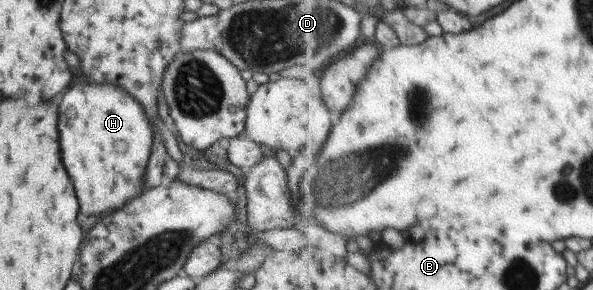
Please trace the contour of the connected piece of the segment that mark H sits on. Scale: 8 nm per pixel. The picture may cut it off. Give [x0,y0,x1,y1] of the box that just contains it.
[58,84,152,216]

